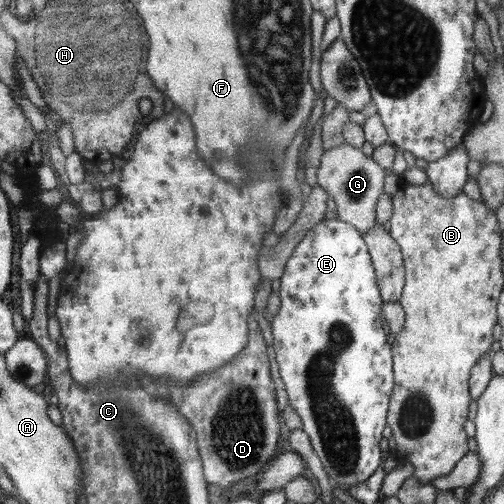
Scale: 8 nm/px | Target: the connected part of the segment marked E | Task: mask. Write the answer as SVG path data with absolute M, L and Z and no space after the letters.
M337 218L329 220L321 219L314 224L298 241L289 257L285 261L282 275L278 278L280 285L278 295L280 305L275 316L269 321L271 326L272 347L275 351L275 361L279 370L279 377L285 386L287 394L287 403L301 421L300 429L309 437L313 452L319 457L321 468L327 472L327 478L332 484L339 485L342 488L355 486L363 480L367 480L381 464L379 459L383 454L383 438L381 430L386 424L385 416L388 401L393 387L392 360L387 344L387 336L381 329L381 305L382 300L379 296L377 285L375 284L374 270L368 255L364 240L360 232L353 228L349 223L343 222Z

